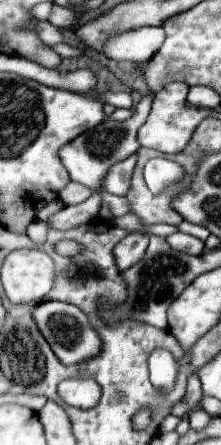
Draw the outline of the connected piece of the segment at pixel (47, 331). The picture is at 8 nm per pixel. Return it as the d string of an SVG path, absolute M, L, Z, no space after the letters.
M44 301L36 307L34 317L36 317L36 323L38 323L42 335L46 337L46 341L50 343L52 351L56 353L56 357L60 359L62 365L78 365L82 361L90 361L100 355L102 339L100 339L98 331L92 327L86 313L80 311L80 307L74 307L74 305L62 303L62 301Z

